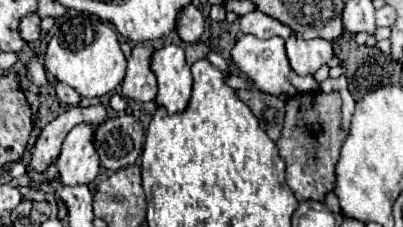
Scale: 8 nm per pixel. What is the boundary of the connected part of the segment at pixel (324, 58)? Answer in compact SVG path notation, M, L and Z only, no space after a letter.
M293 34L285 40L285 46L289 64L299 76L315 74L323 64L333 58L333 42L323 38L305 40L301 34Z

